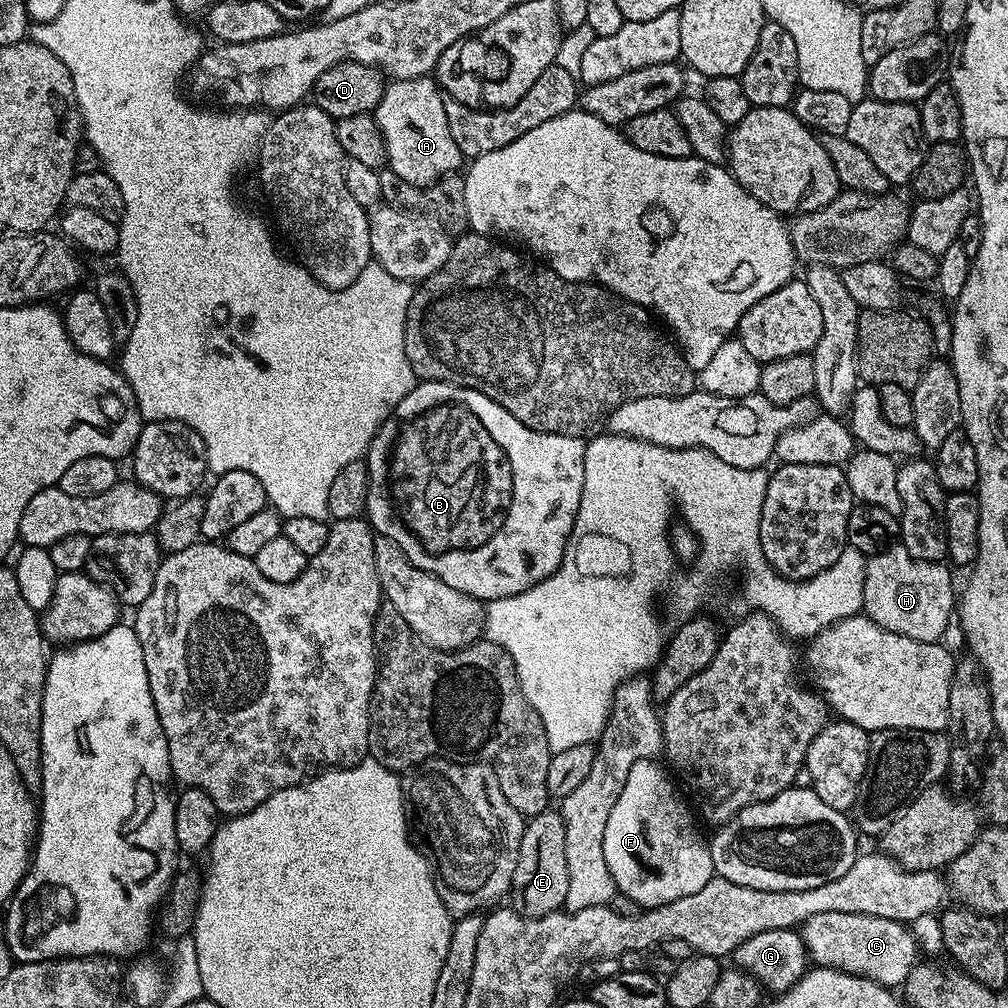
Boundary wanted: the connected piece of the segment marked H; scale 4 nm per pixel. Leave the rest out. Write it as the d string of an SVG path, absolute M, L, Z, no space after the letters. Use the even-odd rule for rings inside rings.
M902 546L879 552L866 563L863 611L868 619L894 634L927 644L943 641L958 604L957 593L952 593L951 570L944 562L915 560Z

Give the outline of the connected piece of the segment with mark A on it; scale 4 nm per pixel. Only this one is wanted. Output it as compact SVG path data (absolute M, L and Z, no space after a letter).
M431 75L419 76L413 80L392 80L385 87L374 113L378 130L384 135L388 155L387 167L394 174L398 174L398 178L406 178L406 182L419 188L433 184L443 176L451 176L461 171L462 157L458 142L454 142L454 137L450 135L450 122L446 122L444 102L442 89Z

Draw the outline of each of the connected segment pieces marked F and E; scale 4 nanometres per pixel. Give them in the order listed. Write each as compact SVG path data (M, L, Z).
M655 759L639 760L634 762L634 766L630 766L626 786L622 786L622 794L618 794L618 802L614 802L610 818L606 818L606 834L602 838L602 854L606 854L606 866L610 866L617 893L634 898L634 902L638 902L644 910L669 904L690 894L698 894L698 890L702 890L702 886L706 886L706 882L714 878L712 849L706 836L704 840L700 833L701 825L689 801L682 795L665 765L656 763L660 762Z
M559 811L540 812L524 825L518 863L512 879L511 905L521 916L536 920L559 911L564 905L568 889L569 866L566 859L566 826L563 815Z

